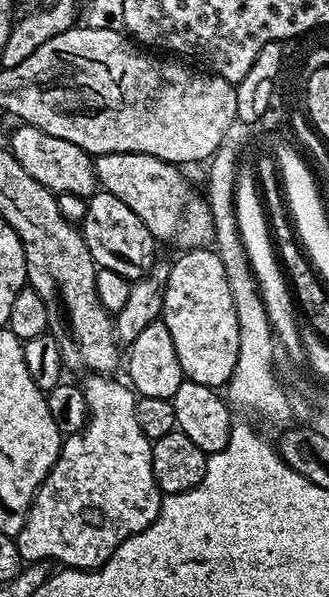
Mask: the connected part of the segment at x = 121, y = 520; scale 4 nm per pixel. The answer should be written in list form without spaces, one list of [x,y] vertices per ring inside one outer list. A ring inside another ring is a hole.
[[[90,375],[87,381],[81,382],[84,391],[84,399],[88,403],[89,417],[86,418],[86,426],[78,433],[69,434],[62,442],[62,450],[58,452],[56,463],[50,469],[50,474],[42,482],[34,494],[34,504],[26,513],[24,527],[16,535],[18,550],[22,556],[23,562],[26,563],[55,563],[59,561],[59,566],[67,569],[98,569],[105,561],[111,560],[116,551],[116,547],[127,544],[131,537],[136,537],[140,531],[151,528],[154,522],[159,520],[162,506],[164,504],[164,495],[158,489],[156,479],[152,475],[152,442],[140,431],[140,423],[136,420],[136,403],[138,397],[129,384],[121,385],[115,378],[110,375]]]

